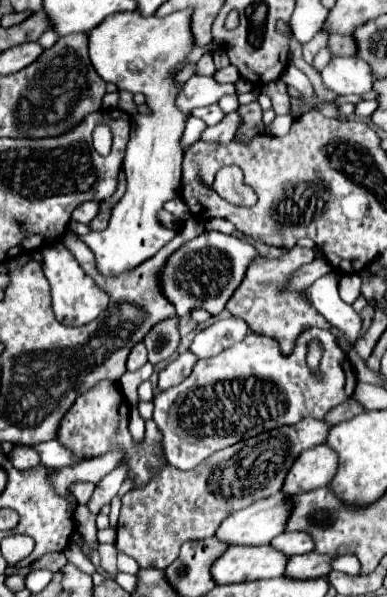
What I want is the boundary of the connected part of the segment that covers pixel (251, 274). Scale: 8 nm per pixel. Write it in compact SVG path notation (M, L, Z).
M295 246L293 250L281 254L279 258L255 256L245 272L243 284L239 284L239 288L233 292L231 300L227 302L227 310L233 316L245 320L255 334L265 334L275 338L283 354L289 354L293 350L299 332L305 332L307 328L323 328L323 330L331 328L331 324L327 324L327 320L315 308L311 308L307 300L303 300L301 290L289 288L289 280L293 272L297 272L303 264L313 262L313 258L315 252L301 246Z

